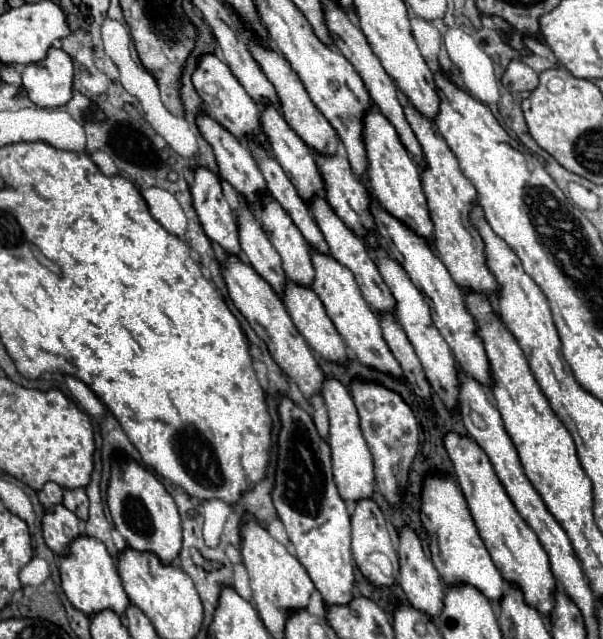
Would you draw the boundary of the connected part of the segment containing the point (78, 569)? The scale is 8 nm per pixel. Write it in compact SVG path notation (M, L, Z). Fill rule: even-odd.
M78 535L70 545L68 553L60 555L60 579L62 579L62 589L68 597L68 601L82 613L92 615L102 609L112 609L118 615L124 613L124 609L130 605L128 595L122 589L116 561L108 553L106 545L98 541L96 537L88 535Z

